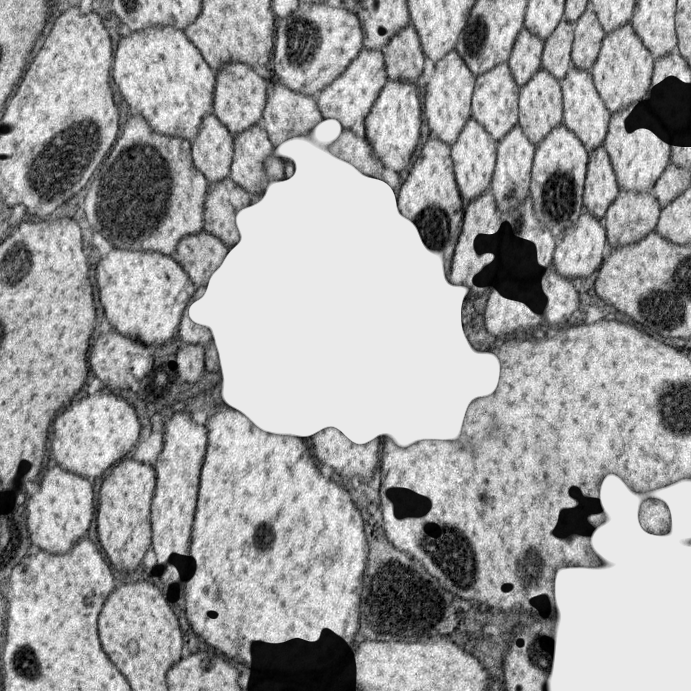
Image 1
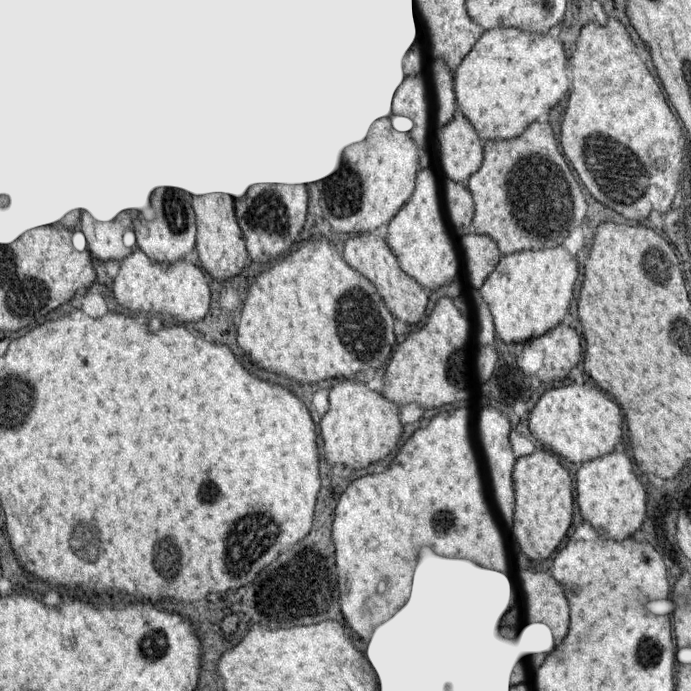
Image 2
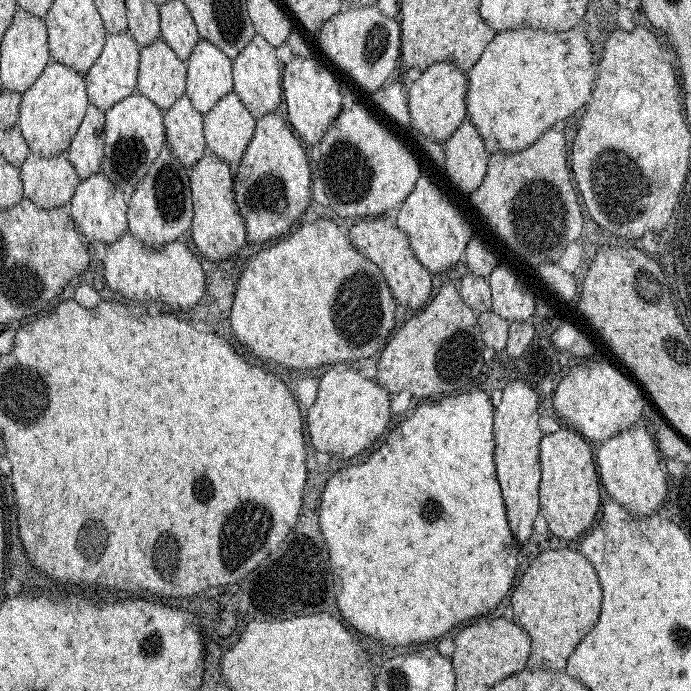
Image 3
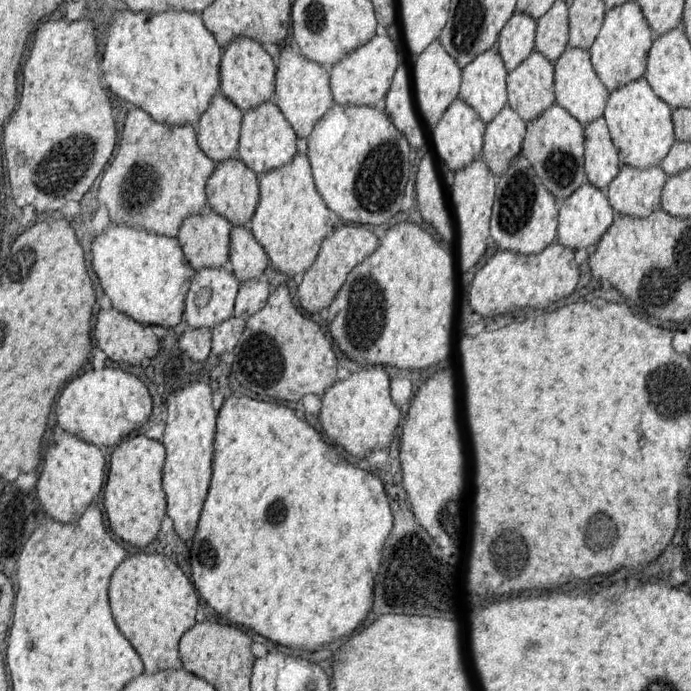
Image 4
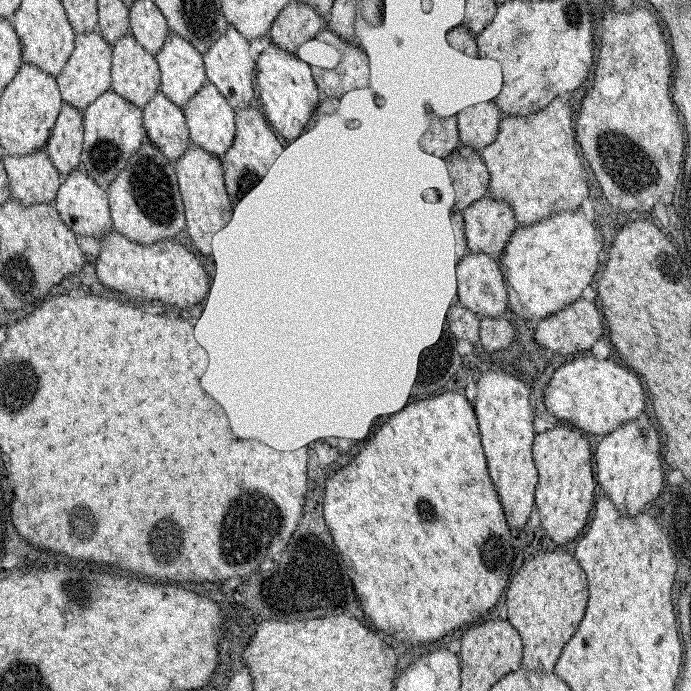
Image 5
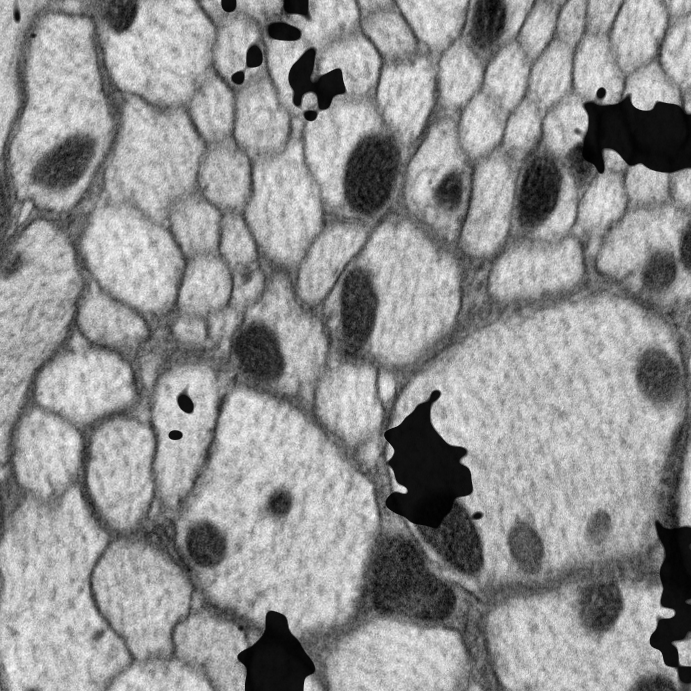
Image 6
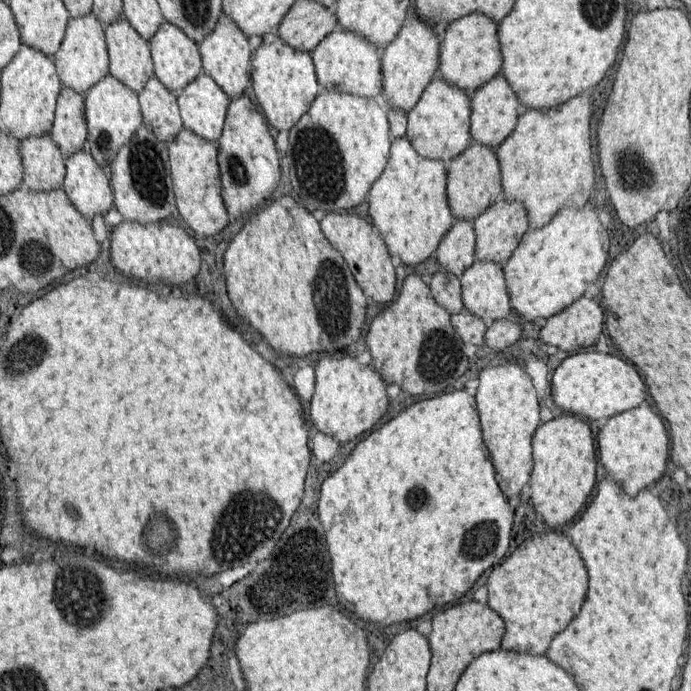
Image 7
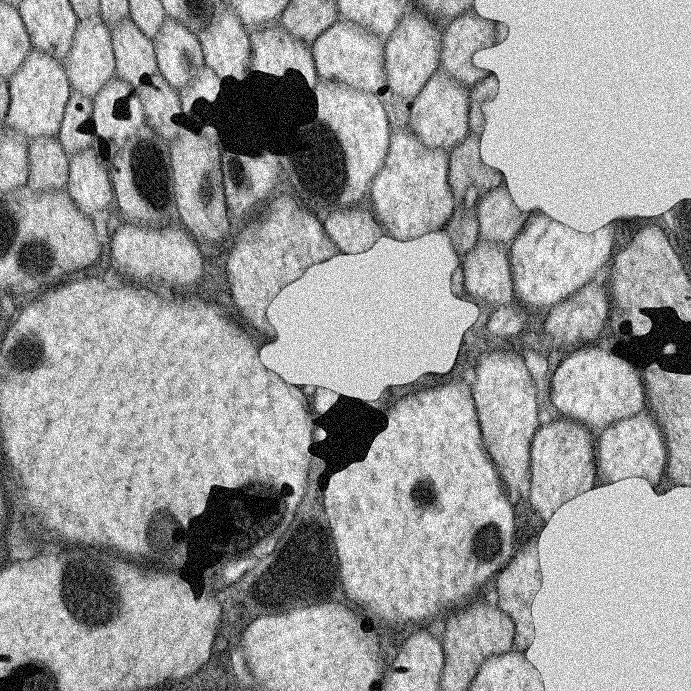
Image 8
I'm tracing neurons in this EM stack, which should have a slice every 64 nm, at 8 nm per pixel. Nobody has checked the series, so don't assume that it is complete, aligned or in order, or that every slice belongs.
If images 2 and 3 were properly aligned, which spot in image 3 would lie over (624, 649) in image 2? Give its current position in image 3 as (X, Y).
(657, 635)

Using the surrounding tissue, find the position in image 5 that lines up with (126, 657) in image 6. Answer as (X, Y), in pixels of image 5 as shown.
(559, 662)

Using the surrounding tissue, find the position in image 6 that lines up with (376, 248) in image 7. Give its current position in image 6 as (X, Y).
(315, 246)

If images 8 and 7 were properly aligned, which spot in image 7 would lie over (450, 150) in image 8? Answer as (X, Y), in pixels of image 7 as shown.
(451, 155)

